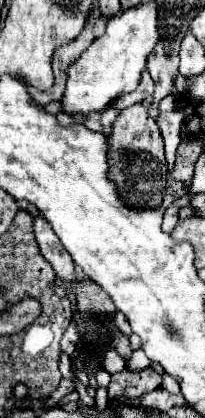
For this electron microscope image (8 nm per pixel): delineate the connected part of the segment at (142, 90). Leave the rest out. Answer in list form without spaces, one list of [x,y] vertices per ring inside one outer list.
[[[144,69],[144,75],[140,79],[140,85],[134,93],[128,93],[128,95],[122,95],[120,99],[116,99],[114,107],[116,109],[126,109],[130,105],[136,105],[136,103],[150,103],[150,97],[154,93],[154,83],[152,83],[152,77],[150,73]]]

